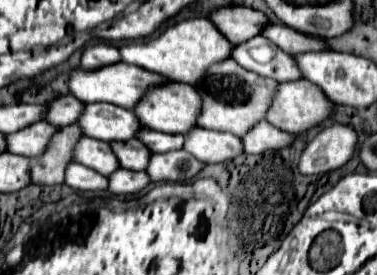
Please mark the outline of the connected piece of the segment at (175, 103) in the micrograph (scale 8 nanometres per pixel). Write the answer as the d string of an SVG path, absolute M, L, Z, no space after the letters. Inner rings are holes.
M168 82L150 88L134 112L146 128L168 134L186 134L188 128L198 126L196 116L200 116L200 94L190 84Z

